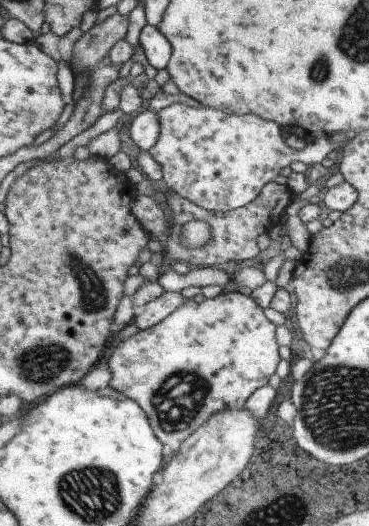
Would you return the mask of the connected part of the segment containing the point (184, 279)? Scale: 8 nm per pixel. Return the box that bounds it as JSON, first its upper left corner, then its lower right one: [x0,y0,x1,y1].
[158,268,234,292]

